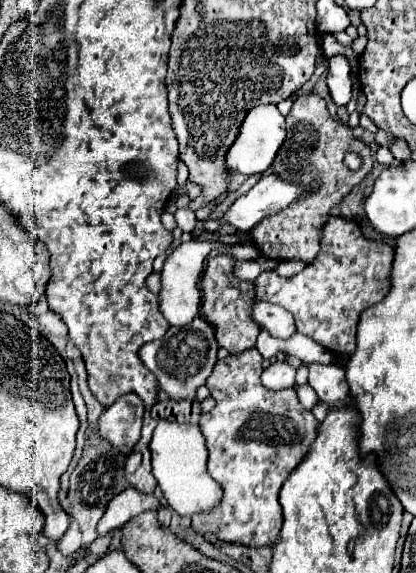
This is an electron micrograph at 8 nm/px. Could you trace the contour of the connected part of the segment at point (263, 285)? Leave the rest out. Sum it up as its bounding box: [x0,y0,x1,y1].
[256,216,394,354]

